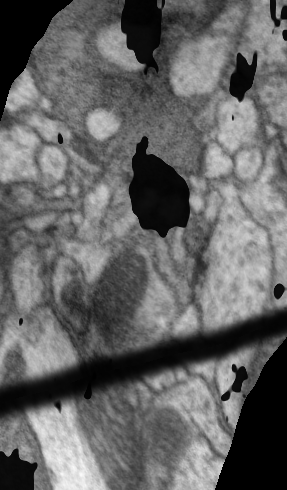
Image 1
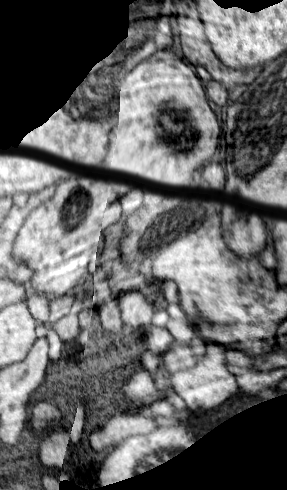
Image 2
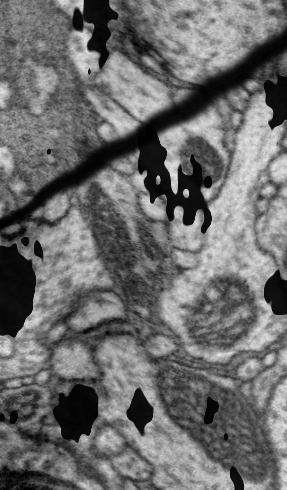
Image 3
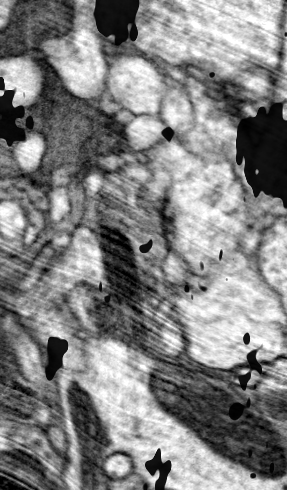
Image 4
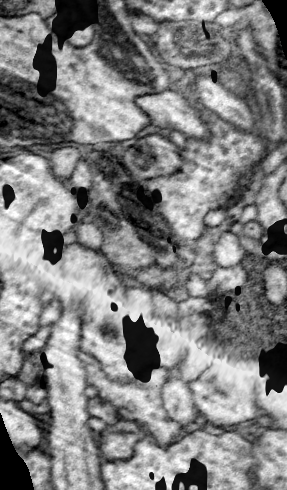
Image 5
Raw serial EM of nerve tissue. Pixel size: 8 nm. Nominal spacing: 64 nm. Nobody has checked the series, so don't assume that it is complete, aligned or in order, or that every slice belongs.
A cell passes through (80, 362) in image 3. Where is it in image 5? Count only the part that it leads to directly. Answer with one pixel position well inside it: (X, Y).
(167, 108)

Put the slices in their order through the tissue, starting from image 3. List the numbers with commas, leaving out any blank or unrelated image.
3, 2, 5, 4, 1

